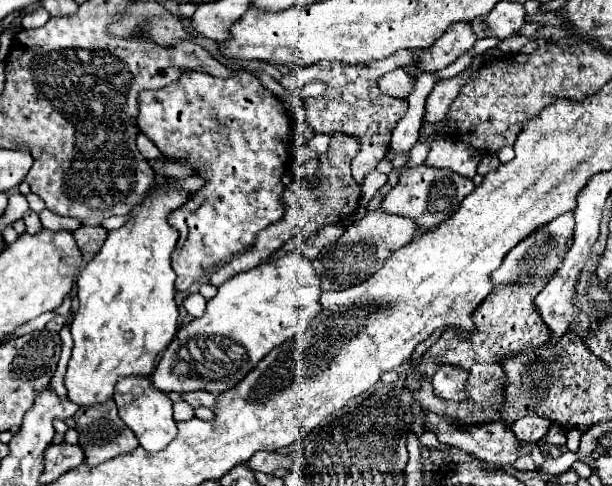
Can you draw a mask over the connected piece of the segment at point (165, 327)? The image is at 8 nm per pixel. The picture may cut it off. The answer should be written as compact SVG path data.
M158 181L130 211L132 219L118 231L108 233L98 255L80 273L76 281L80 309L70 325L74 349L64 377L68 397L74 403L82 407L104 403L112 397L120 377L150 375L158 353L176 335L176 275L170 267L170 255L176 247L178 231L168 223L168 215L190 197L190 191L160 185Z

